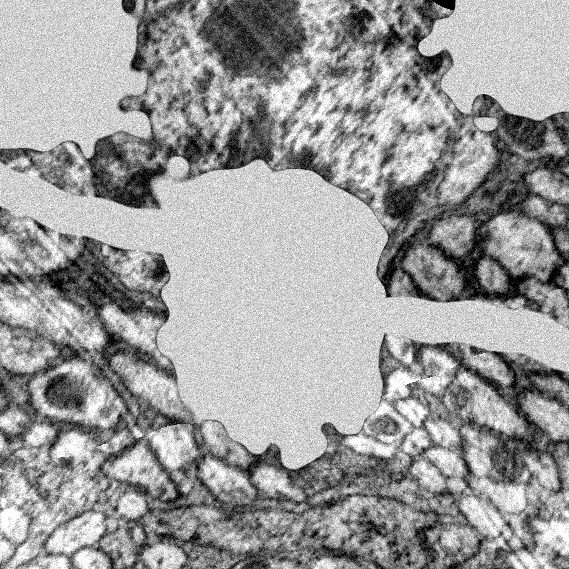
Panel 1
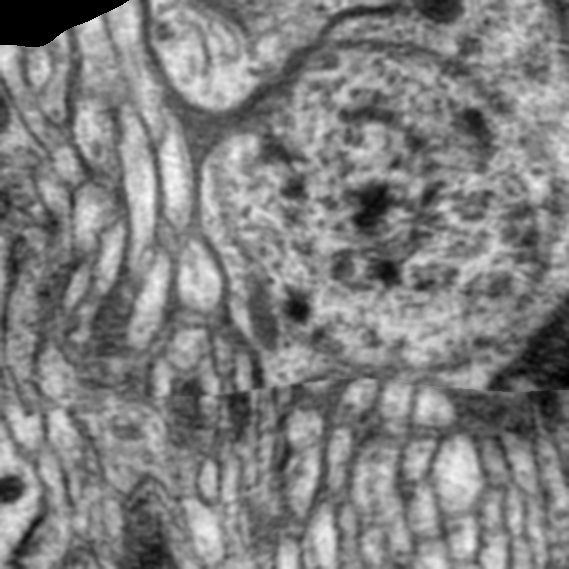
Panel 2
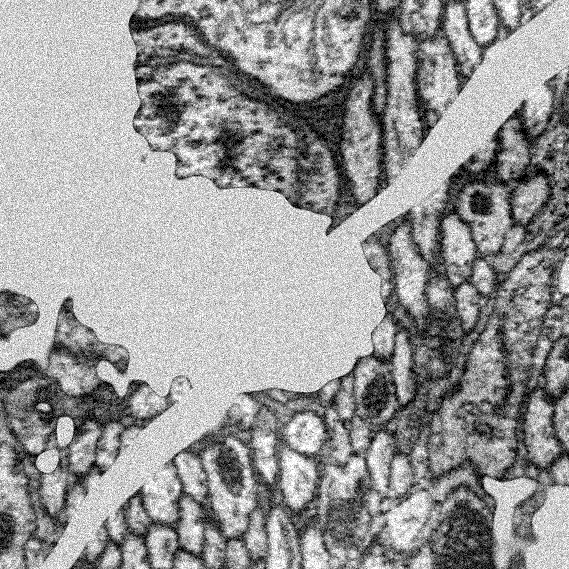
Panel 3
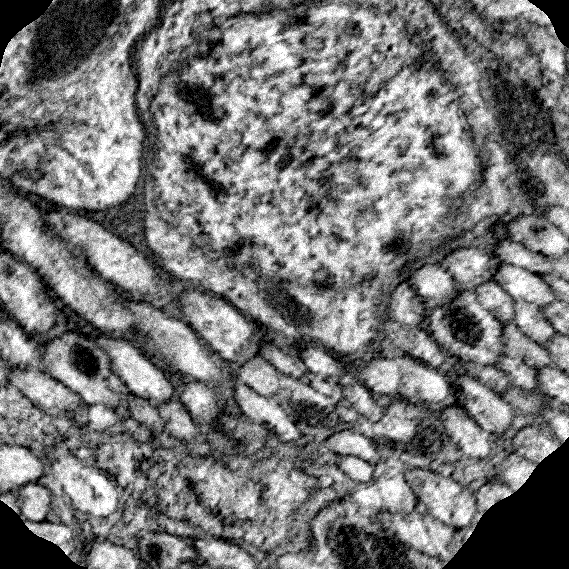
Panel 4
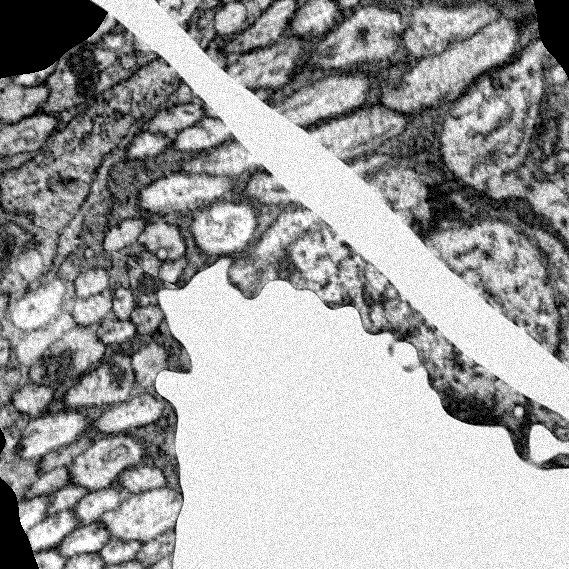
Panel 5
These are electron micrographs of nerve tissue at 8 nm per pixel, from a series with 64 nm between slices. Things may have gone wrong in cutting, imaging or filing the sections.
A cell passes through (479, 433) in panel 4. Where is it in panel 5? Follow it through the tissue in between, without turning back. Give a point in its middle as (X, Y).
(34, 401)

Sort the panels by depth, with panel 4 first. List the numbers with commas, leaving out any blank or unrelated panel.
4, 3, 2, 5, 1

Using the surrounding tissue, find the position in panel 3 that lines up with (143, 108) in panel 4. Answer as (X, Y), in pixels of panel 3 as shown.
(219, 63)

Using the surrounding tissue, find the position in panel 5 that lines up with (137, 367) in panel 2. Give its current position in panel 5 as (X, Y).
(143, 201)

